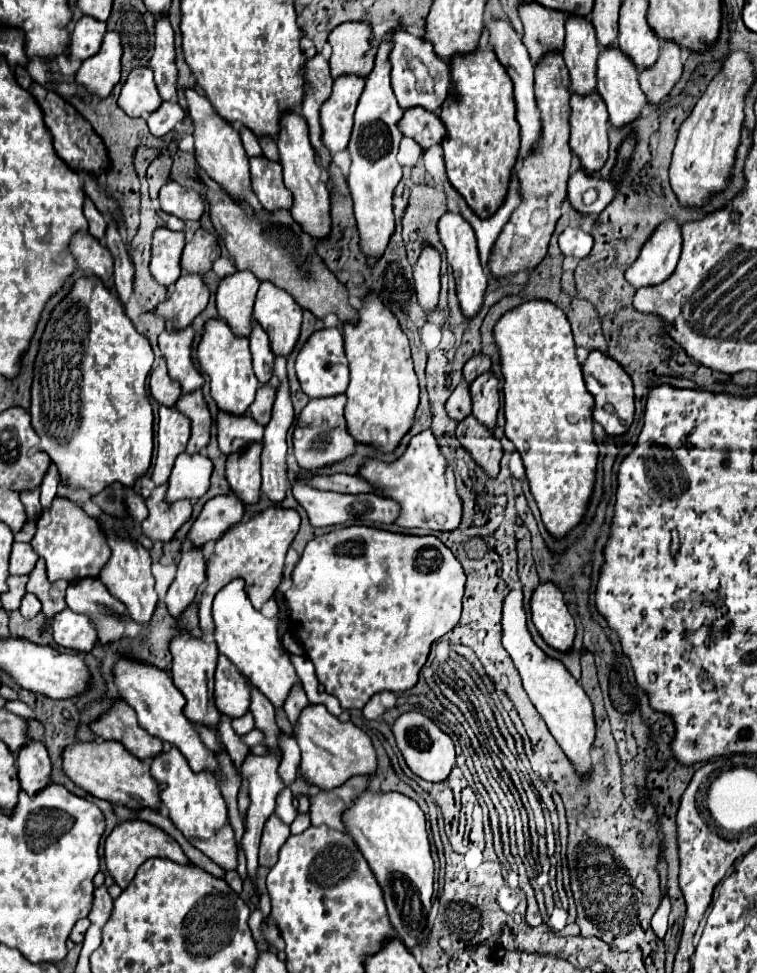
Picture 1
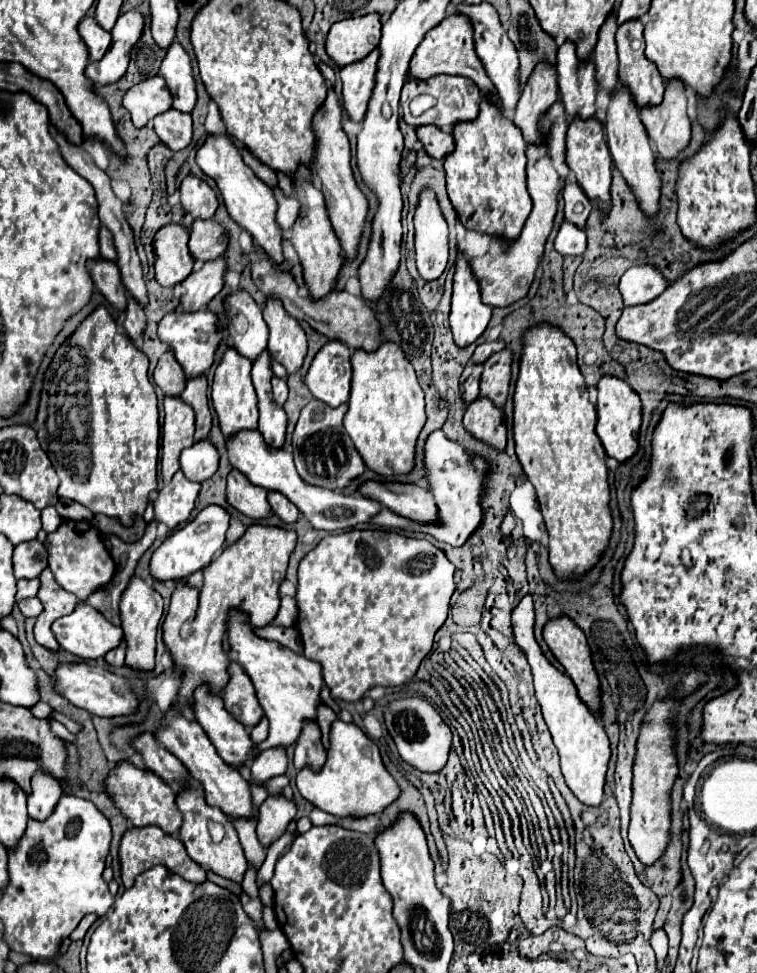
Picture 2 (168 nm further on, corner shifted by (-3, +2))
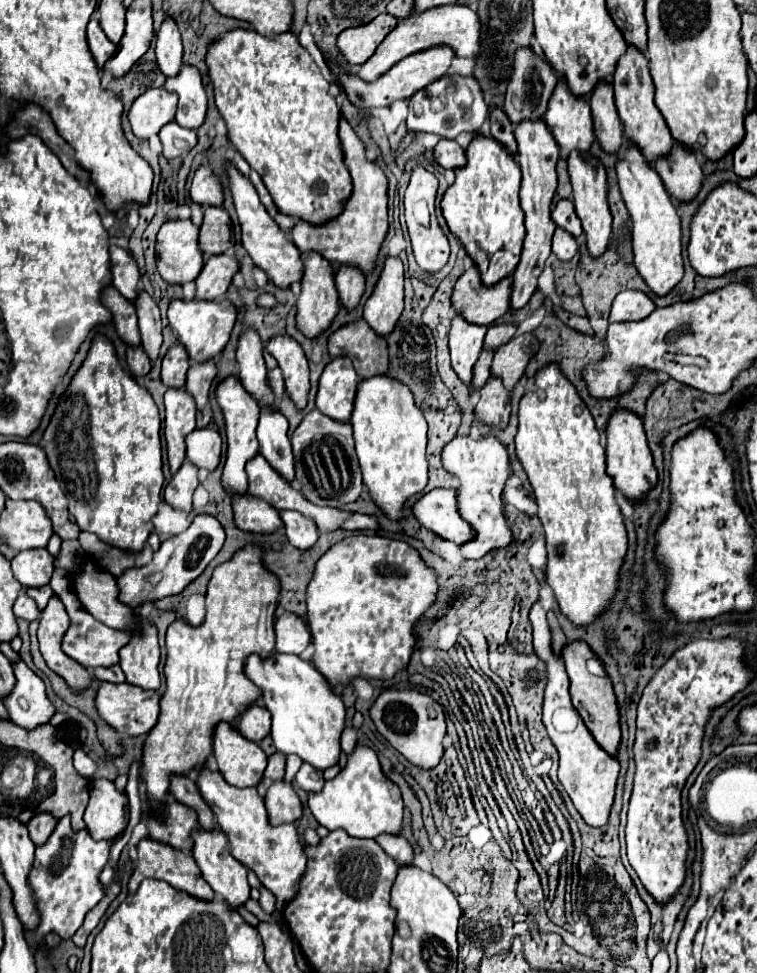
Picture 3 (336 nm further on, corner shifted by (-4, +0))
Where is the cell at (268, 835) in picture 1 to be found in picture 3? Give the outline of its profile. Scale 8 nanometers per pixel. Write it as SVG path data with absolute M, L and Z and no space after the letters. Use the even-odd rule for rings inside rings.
M274 780L266 794L266 810L270 816L270 824L286 824L296 822L302 814L302 804L290 782Z

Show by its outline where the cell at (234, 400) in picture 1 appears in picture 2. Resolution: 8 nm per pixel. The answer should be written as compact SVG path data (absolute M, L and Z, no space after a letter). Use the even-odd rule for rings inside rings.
M229 346L215 370L215 378L211 386L211 400L219 416L219 424L221 424L225 438L239 430L257 428L257 394L251 382L251 366L253 362L249 358L241 356L233 346Z

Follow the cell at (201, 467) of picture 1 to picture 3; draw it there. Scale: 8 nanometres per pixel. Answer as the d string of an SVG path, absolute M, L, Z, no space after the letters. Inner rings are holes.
M214 424L206 428L198 428L188 434L186 438L186 456L188 460L206 470L214 470L220 462L220 448L222 448L222 438L218 434L218 428Z

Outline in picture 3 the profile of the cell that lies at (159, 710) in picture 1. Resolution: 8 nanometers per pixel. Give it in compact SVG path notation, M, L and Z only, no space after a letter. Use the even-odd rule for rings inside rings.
M208 768L200 770L198 788L208 806L212 808L220 830L226 834L232 848L232 856L258 876L260 884L274 894L276 910L282 912L286 904L296 896L302 872L306 870L304 844L300 844L296 826L270 826L264 808L264 798L260 798L256 788L234 788L226 784L220 772L210 772Z

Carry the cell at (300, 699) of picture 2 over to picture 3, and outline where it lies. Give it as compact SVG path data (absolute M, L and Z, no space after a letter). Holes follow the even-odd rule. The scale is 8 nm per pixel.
M256 654L246 662L246 676L262 690L264 706L272 714L272 740L278 752L296 754L318 770L338 764L340 734L346 726L346 708L322 674L308 662L292 654L272 654L268 660Z

